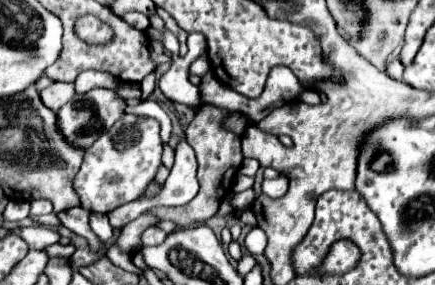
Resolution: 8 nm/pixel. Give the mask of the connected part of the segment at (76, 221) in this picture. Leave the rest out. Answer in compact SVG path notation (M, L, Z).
M78 206L64 210L57 216L64 227L79 236L84 236L94 253L101 249L101 242L89 225L89 212Z

